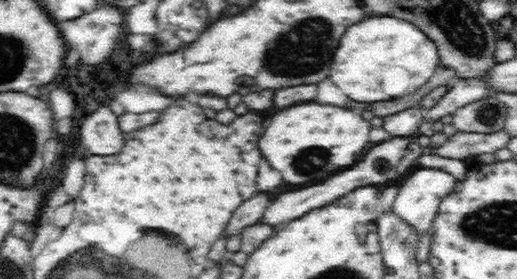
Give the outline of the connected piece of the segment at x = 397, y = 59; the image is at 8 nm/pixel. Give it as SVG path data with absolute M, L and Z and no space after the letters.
M393 16L367 18L341 38L337 58L331 64L331 80L351 100L381 102L401 98L423 86L441 66L438 46L417 26Z

